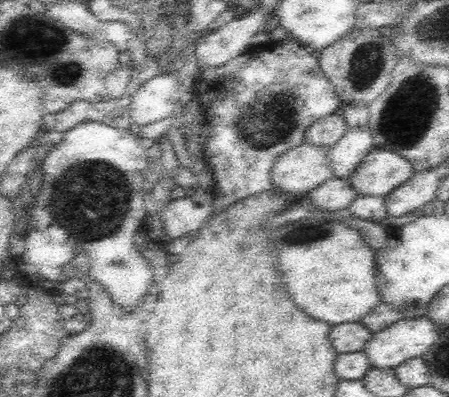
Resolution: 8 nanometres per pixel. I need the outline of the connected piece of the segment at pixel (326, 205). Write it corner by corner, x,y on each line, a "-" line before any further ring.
329,178
324,184
318,185
312,192
309,192
311,206
319,211
345,210
351,201
359,194
354,192
348,179

